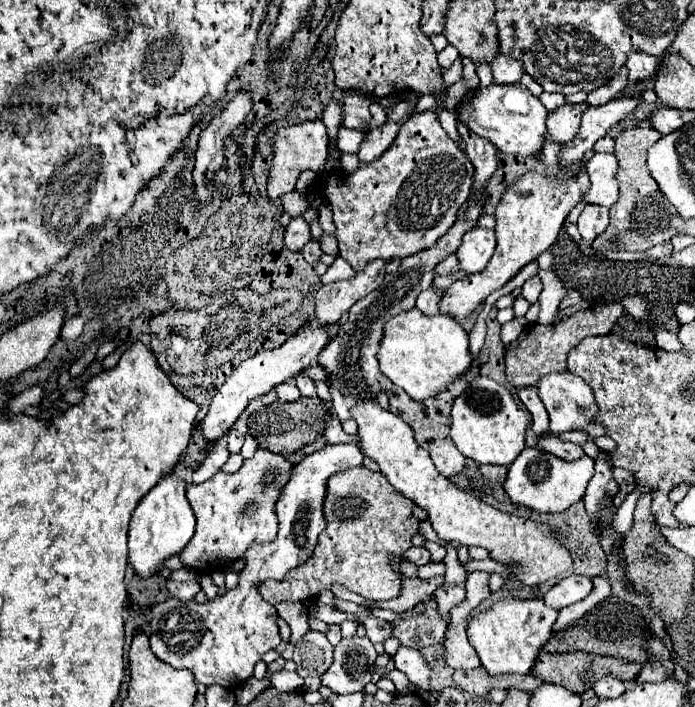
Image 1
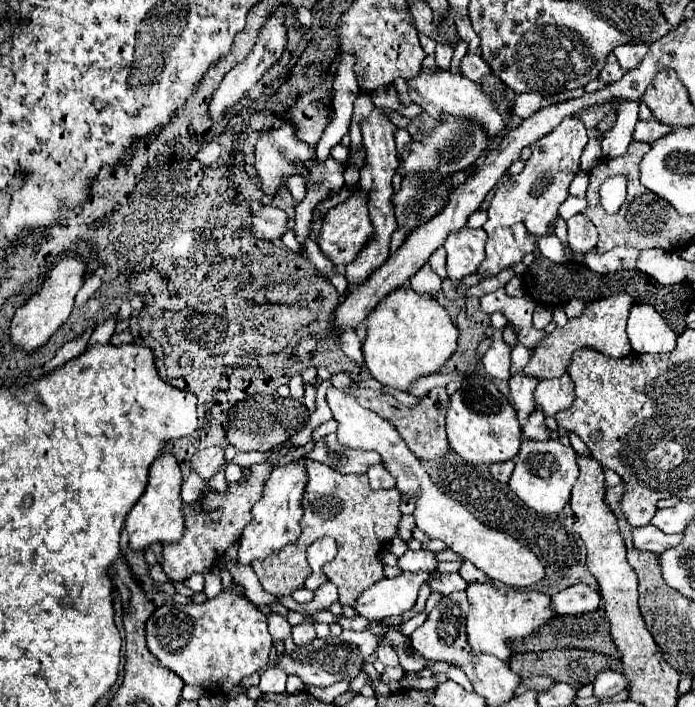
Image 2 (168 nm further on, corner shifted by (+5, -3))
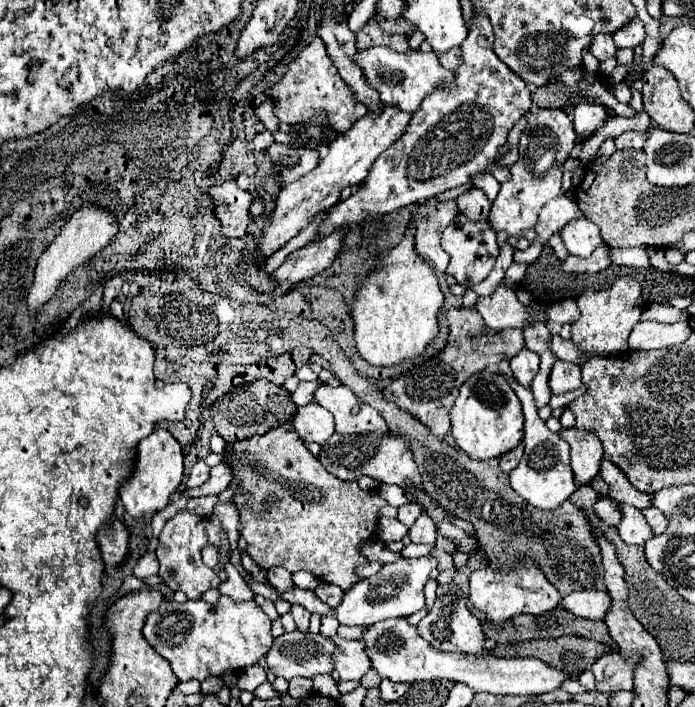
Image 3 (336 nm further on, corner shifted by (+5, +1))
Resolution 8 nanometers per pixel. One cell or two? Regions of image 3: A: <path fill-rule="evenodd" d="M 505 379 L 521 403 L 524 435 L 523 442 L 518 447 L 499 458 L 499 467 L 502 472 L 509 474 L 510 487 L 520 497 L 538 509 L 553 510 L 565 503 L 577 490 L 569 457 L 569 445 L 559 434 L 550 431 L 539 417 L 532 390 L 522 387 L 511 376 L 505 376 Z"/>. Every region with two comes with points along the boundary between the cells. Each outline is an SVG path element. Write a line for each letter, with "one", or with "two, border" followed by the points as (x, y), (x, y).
A: two, border (523, 442), (523, 452), (516, 466), (508, 473)

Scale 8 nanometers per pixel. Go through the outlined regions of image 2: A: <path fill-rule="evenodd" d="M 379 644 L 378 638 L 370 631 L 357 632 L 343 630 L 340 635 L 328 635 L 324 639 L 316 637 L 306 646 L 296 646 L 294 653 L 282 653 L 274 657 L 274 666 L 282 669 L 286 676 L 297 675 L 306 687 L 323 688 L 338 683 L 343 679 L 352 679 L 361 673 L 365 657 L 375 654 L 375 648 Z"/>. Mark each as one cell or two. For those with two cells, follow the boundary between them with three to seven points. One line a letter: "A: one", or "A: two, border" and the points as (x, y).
A: one

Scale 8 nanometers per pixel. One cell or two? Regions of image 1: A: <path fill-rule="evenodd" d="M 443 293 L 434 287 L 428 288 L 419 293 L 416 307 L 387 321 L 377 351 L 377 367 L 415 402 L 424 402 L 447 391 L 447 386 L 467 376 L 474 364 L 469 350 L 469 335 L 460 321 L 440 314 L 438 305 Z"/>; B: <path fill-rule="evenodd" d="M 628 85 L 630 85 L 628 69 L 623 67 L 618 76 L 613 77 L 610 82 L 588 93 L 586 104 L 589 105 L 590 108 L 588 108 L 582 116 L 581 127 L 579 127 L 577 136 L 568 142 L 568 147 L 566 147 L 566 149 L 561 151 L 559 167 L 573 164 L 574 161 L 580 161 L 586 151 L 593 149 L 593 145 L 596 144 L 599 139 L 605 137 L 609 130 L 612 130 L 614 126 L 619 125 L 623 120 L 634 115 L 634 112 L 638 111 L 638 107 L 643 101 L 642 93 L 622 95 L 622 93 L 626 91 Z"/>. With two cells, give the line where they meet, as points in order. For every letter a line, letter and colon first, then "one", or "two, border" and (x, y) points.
A: two, border (416, 308), (426, 315), (440, 314)
B: two, border (621, 95), (614, 97), (607, 103), (590, 107)

